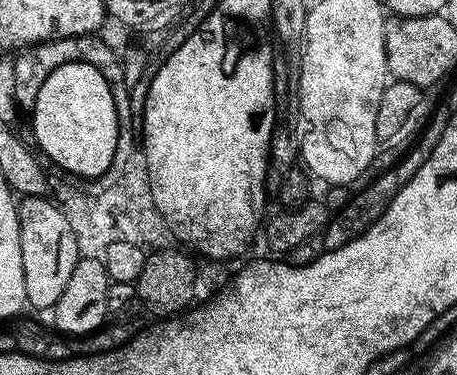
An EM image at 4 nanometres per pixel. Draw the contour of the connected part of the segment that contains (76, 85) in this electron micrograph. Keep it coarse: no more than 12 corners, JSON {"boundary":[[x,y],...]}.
{"boundary":[[63,61],[33,110],[38,150],[99,179],[117,149],[117,95]]}

